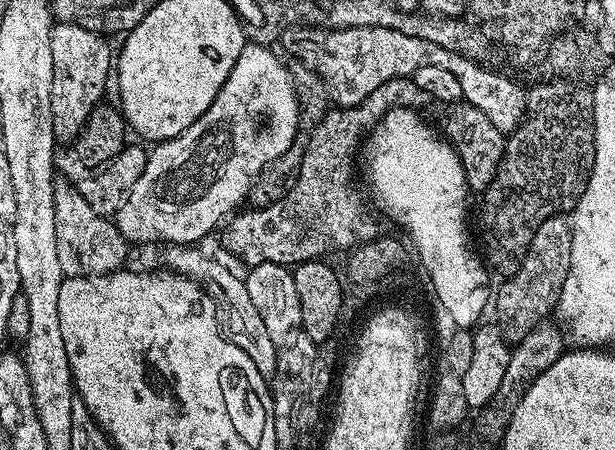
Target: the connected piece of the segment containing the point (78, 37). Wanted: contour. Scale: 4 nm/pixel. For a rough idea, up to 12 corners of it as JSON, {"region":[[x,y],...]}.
{"region":[[51,28],[53,132],[74,143],[113,74],[108,39]]}

